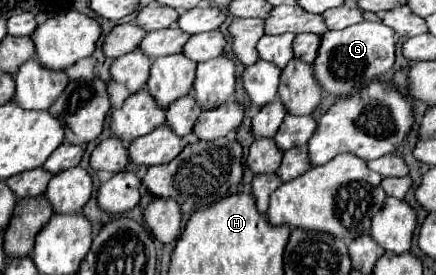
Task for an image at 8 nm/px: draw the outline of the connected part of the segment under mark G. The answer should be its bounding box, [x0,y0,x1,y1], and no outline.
[313,22,395,96]

